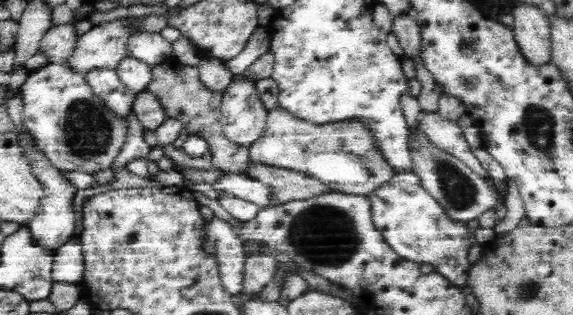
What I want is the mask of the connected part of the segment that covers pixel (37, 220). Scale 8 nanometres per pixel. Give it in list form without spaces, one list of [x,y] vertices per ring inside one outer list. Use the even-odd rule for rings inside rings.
[[[18,135],[18,142],[19,146],[23,149],[23,155],[29,162],[31,173],[38,178],[43,189],[43,198],[39,201],[36,215],[26,223],[28,230],[30,230],[30,238],[33,239],[34,243],[38,243],[38,246],[44,248],[44,250],[50,250],[53,251],[53,254],[56,254],[57,249],[60,249],[62,245],[76,235],[75,213],[72,203],[76,188],[66,180],[66,176],[62,176],[58,172],[58,169],[50,163],[44,152],[34,143],[31,135]]]

